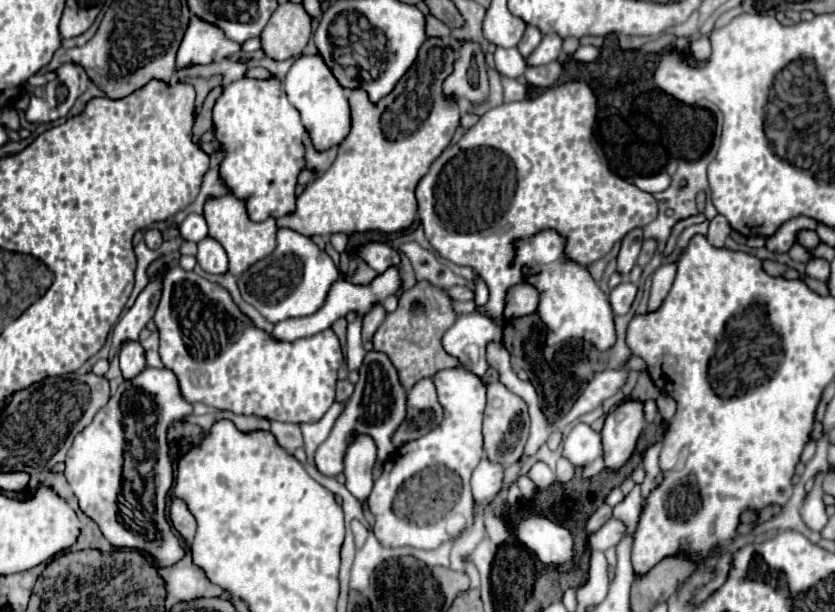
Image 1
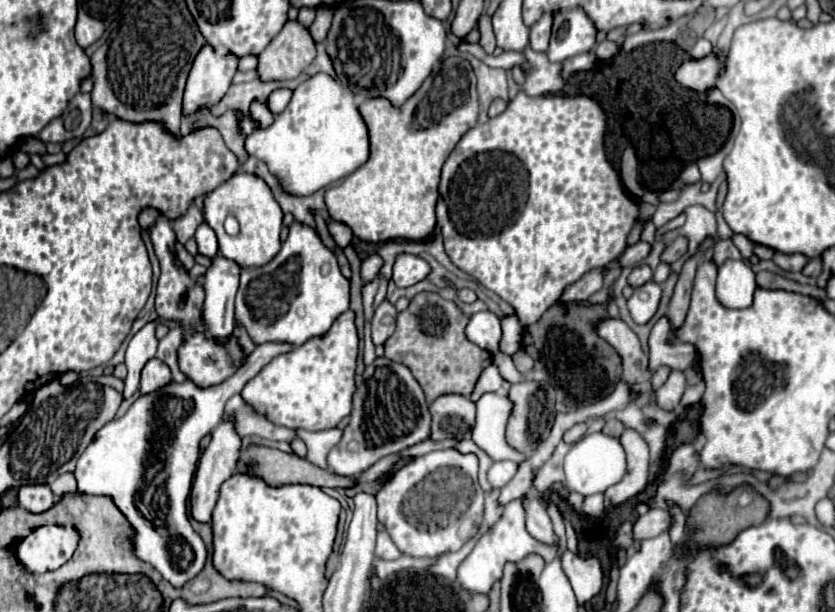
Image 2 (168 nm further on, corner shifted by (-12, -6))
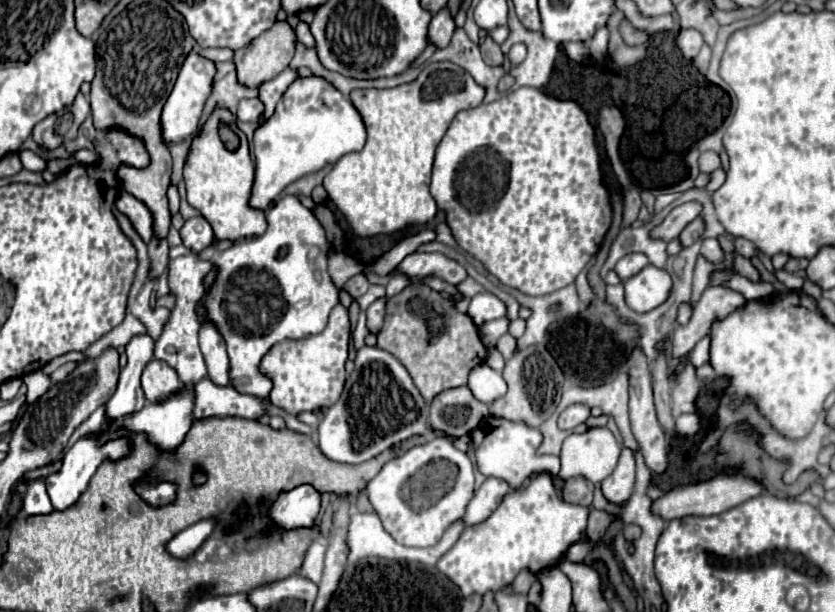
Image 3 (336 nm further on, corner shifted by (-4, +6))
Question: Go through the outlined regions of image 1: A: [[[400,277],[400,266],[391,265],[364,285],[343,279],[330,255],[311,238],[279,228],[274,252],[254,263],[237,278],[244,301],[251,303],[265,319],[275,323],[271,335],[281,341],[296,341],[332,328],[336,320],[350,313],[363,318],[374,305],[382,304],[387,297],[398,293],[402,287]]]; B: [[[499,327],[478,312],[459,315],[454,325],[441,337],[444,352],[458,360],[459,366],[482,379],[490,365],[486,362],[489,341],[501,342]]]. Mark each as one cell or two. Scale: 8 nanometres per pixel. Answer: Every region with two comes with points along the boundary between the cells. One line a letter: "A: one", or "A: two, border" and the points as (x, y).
A: two, border (341, 277), (329, 287), (323, 303), (313, 313), (305, 316), (288, 317), (275, 323)
B: one

